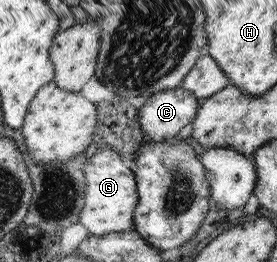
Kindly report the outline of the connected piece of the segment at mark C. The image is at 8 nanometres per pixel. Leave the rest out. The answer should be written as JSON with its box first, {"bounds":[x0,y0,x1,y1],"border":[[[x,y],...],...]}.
{"bounds":[138,87,199,143],"border":[[[180,87],[150,94],[138,113],[143,139],[154,143],[174,139],[182,127],[194,120],[199,105],[192,92]]]}

